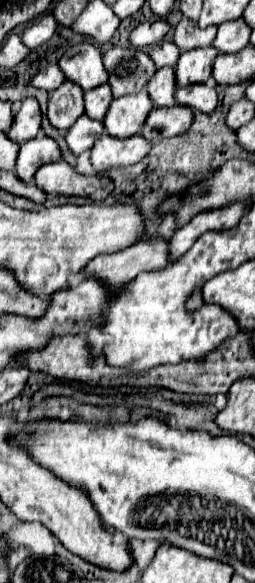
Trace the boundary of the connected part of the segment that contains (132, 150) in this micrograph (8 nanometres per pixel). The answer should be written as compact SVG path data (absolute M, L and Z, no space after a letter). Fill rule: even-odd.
M102 134L90 148L90 164L94 172L126 168L140 162L150 148L152 144L148 144L148 140L140 140L138 134L132 136L132 140L112 140L112 136Z

